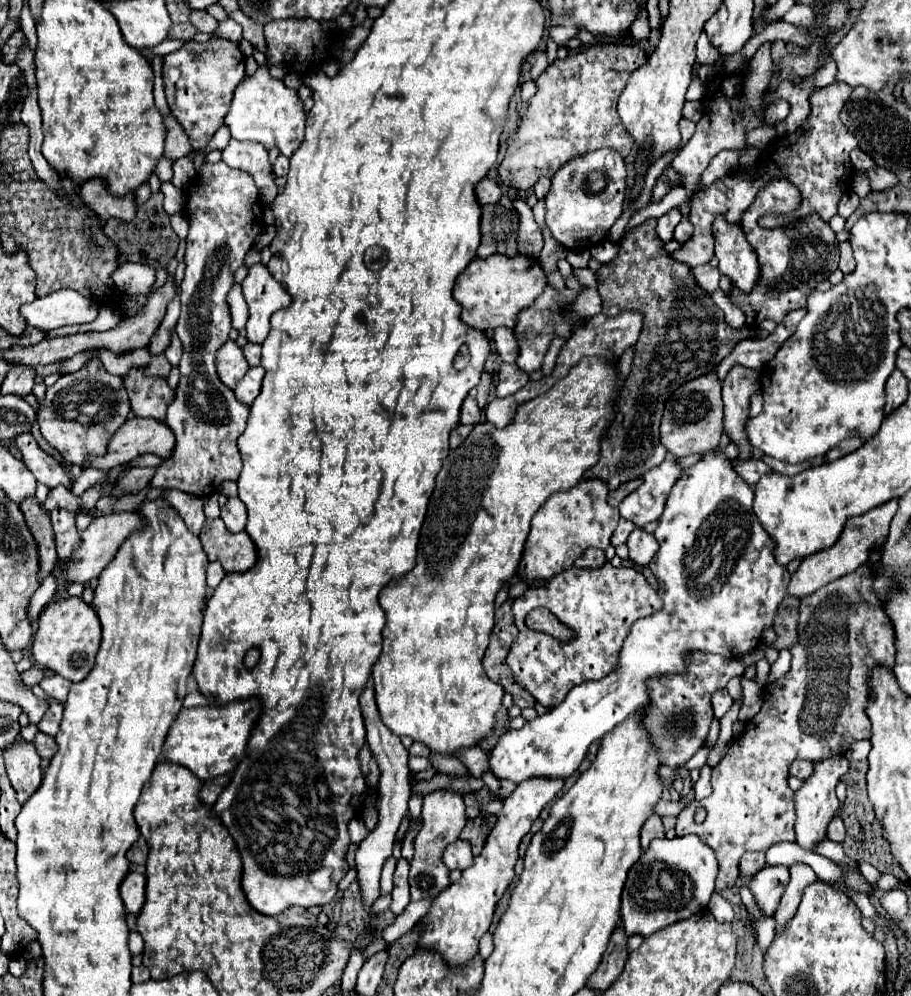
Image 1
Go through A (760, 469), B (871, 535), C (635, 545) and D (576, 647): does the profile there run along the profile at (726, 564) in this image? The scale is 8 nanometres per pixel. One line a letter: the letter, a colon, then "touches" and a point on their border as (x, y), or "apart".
A: touches (740, 475)
B: touches (788, 585)
C: touches (657, 550)
D: touches (619, 652)

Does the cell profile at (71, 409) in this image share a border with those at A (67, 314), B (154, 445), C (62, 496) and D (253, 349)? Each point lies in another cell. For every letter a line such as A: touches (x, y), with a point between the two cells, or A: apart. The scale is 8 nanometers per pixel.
A: apart
B: touches (106, 445)
C: apart
D: apart

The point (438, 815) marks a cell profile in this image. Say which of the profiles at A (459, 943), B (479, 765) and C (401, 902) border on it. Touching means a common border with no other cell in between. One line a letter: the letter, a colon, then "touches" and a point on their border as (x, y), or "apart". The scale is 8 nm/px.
A: touches (441, 892)
B: apart
C: touches (408, 883)

